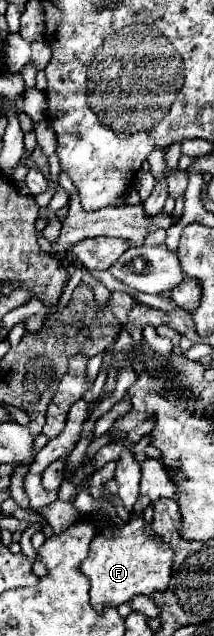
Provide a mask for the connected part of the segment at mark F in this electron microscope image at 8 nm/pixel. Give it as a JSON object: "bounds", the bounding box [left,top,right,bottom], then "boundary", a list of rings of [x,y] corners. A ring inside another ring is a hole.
{"bounds":[80,514,174,610],"boundary":[[[132,514],[128,524],[122,526],[122,528],[104,530],[104,534],[98,534],[94,538],[94,542],[90,544],[90,554],[80,566],[84,576],[90,580],[90,604],[96,610],[102,610],[106,604],[120,606],[124,602],[130,602],[136,594],[152,596],[152,594],[156,594],[160,590],[168,590],[172,556],[174,556],[172,548],[162,538],[156,538],[156,534],[152,534],[150,524],[144,520],[144,514]]]}

